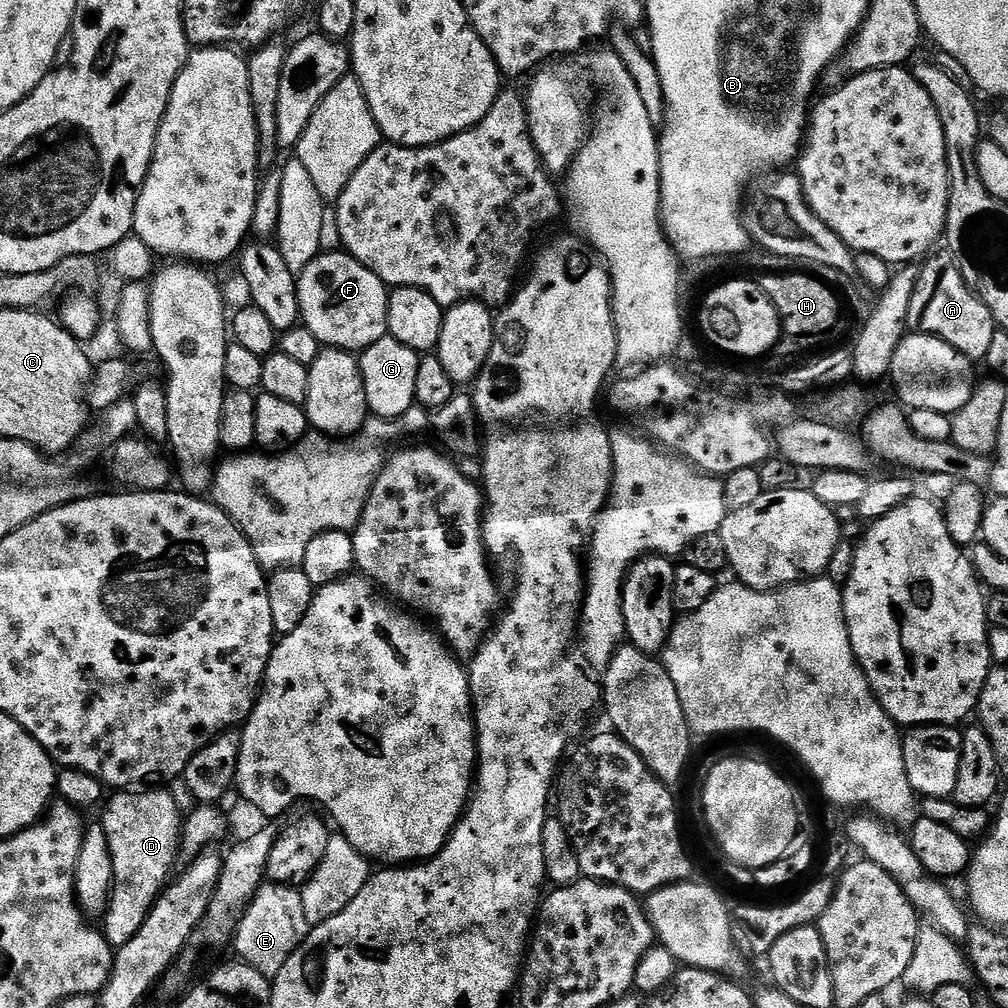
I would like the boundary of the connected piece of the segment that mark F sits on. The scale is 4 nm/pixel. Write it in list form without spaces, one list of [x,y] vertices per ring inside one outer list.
[[[339,251],[319,254],[298,273],[300,318],[303,327],[308,327],[309,334],[321,340],[321,345],[359,354],[388,335],[389,289],[347,251]]]

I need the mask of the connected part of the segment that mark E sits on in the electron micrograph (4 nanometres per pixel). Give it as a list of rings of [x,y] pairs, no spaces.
[[[265,882],[254,894],[248,904],[234,937],[234,949],[241,961],[262,975],[274,978],[286,966],[290,954],[304,941],[310,925],[306,922],[306,914],[302,914],[302,898],[299,891],[290,884],[273,884]]]

